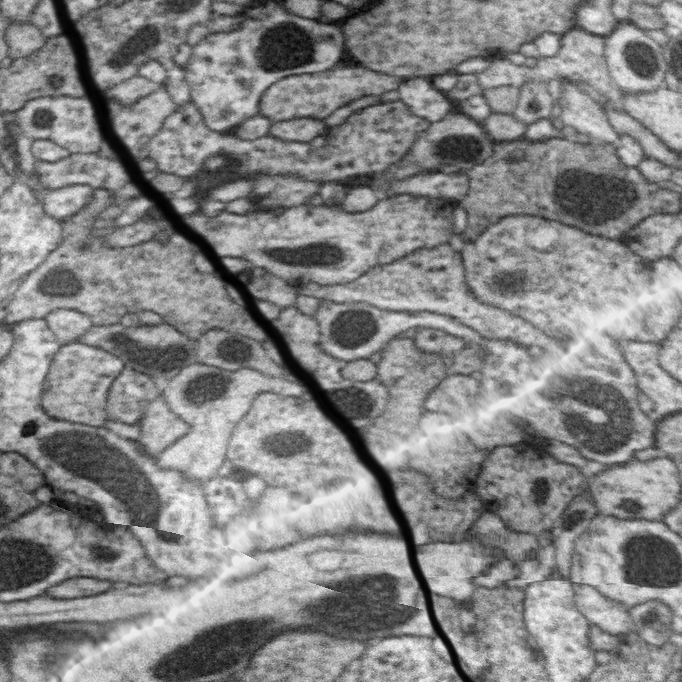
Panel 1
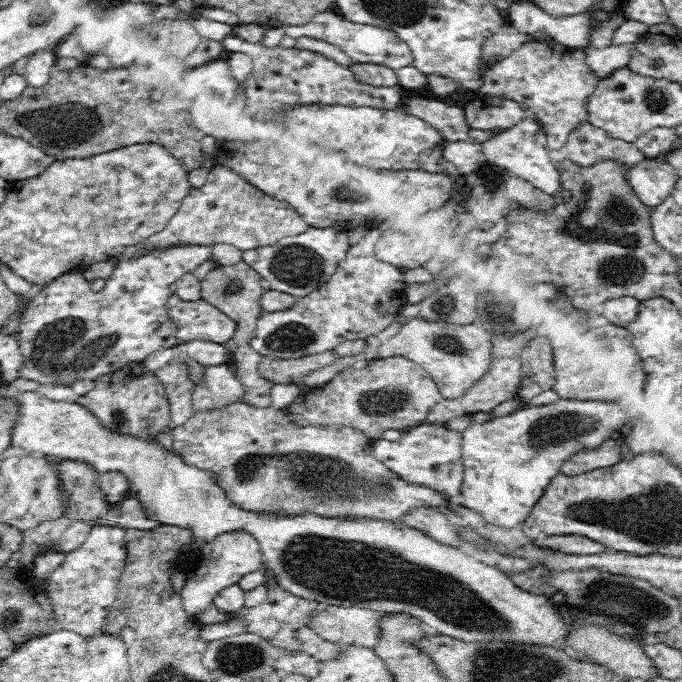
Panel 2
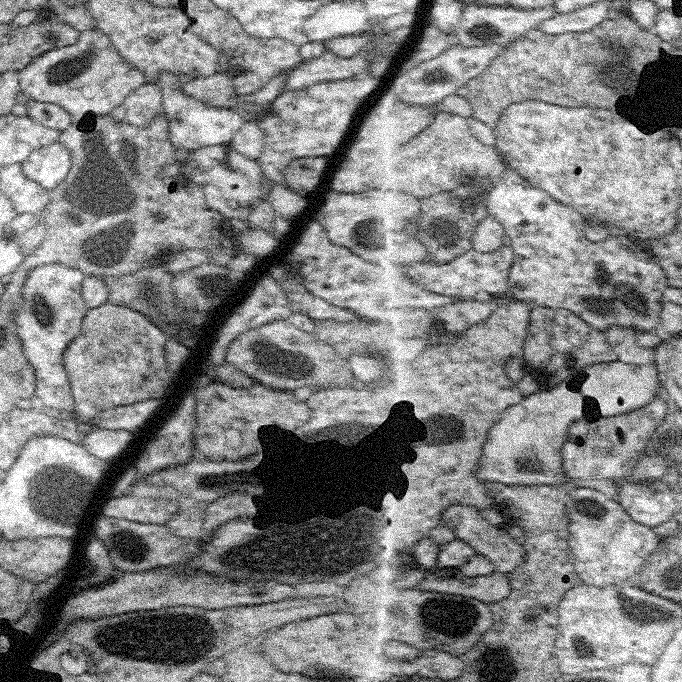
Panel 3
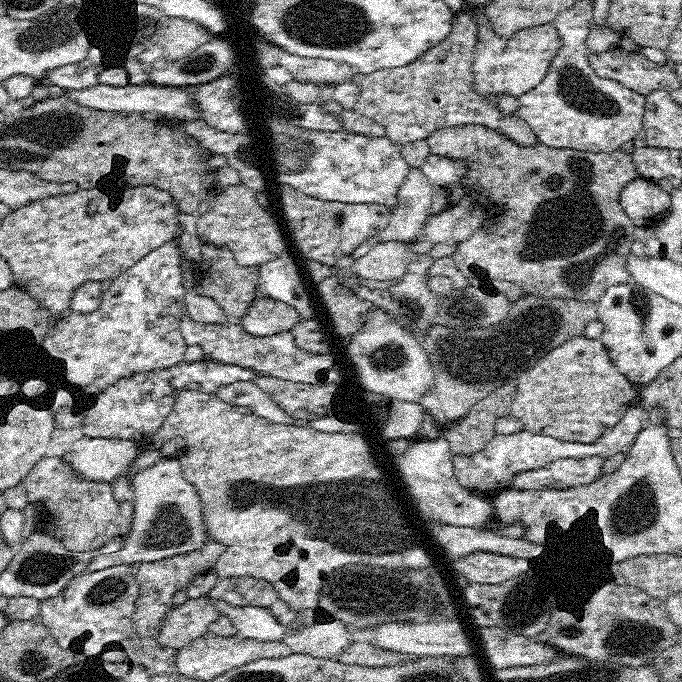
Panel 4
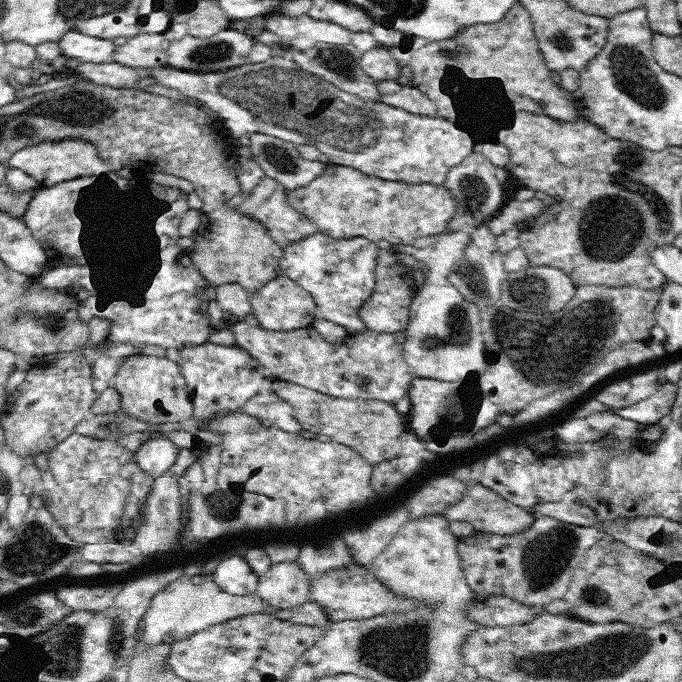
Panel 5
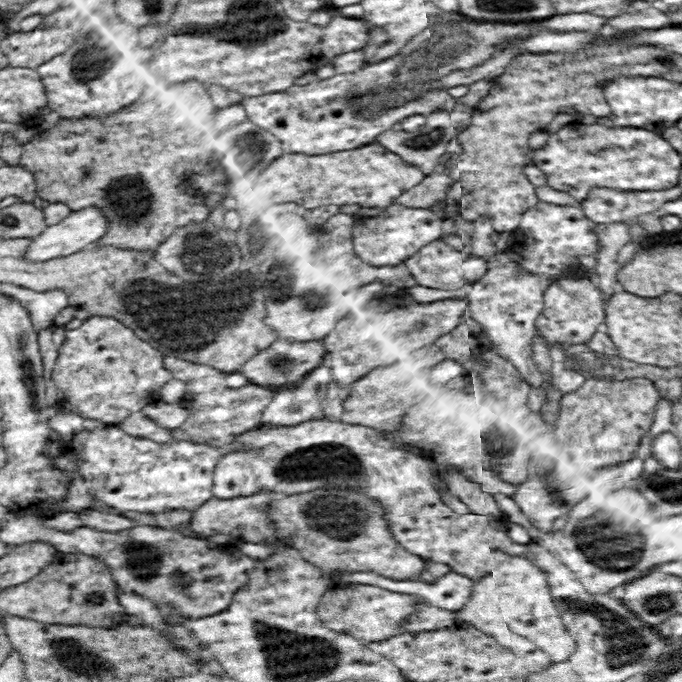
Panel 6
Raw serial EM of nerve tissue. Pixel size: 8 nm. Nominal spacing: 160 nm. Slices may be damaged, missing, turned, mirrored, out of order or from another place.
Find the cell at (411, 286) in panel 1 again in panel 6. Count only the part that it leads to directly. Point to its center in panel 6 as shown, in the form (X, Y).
(434, 191)

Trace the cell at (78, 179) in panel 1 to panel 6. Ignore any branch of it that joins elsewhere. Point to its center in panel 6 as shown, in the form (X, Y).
(246, 41)

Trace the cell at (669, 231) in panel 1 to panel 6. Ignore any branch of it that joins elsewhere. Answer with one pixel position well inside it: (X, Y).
(649, 102)

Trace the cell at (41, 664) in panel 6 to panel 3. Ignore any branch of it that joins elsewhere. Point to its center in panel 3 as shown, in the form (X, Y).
(130, 662)

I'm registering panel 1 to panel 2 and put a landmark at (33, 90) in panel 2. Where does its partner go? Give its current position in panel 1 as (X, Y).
(633, 163)

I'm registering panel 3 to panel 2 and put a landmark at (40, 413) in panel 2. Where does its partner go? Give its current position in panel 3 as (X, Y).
(653, 370)

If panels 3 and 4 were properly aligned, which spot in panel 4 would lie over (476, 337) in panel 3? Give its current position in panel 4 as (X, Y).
(217, 407)

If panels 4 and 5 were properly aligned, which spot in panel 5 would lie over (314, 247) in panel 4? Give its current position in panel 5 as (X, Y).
(377, 229)

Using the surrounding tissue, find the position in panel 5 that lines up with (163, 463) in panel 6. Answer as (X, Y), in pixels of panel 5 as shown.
(560, 451)

